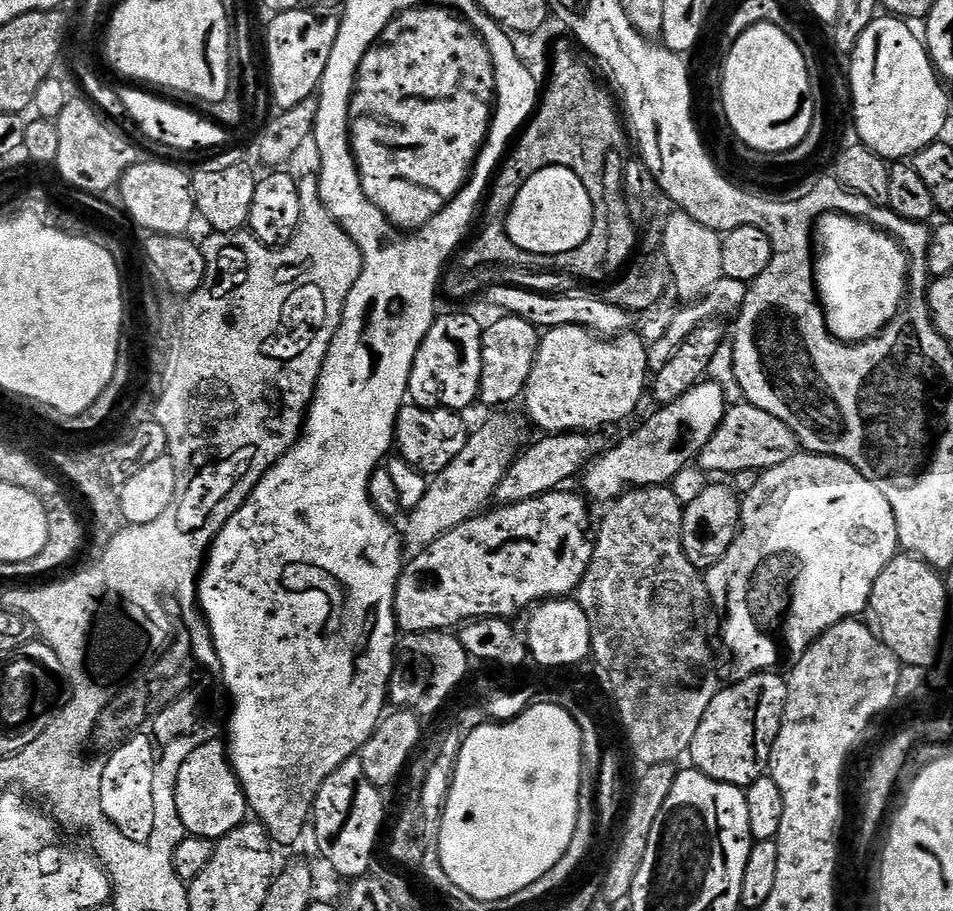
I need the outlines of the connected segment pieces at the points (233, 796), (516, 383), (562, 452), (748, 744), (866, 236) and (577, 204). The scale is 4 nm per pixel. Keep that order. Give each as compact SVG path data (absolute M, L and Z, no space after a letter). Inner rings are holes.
M207 739L191 752L189 758L186 758L176 779L175 805L189 835L213 842L232 833L249 819L248 799L228 759L223 741Z
M511 314L497 315L497 320L492 325L485 327L481 331L482 338L482 378L480 379L480 395L479 403L485 404L486 407L492 408L488 410L500 410L503 404L512 404L521 399L525 388L528 387L528 379L530 378L530 370L534 370L534 362L536 355L540 349L541 329L535 324L526 322L526 318L521 316L513 316Z
M562 432L559 434L544 434L537 444L523 449L506 470L502 482L498 482L494 500L497 505L517 504L526 502L535 496L545 496L547 492L555 492L567 480L572 480L587 469L590 461L601 451L595 435L586 432Z
M775 671L757 672L754 676L737 679L736 684L721 687L715 698L706 706L706 714L702 714L702 722L698 722L698 734L694 734L694 742L690 749L691 767L697 772L706 774L712 780L723 784L733 784L735 788L747 790L759 776L768 772L768 763L772 753L772 743L782 722L782 714L788 697L788 685L785 677L775 676Z
M844 213L820 216L814 225L816 259L813 276L817 296L823 306L827 328L833 337L844 343L860 343L874 337L896 317L903 307L908 290L908 258L895 237L880 232L859 217Z
M548 167L538 170L518 191L517 200L506 215L509 237L515 246L534 255L566 254L566 250L574 250L586 242L592 229L592 207L590 194L586 194L586 186L582 186L580 176L568 168Z

